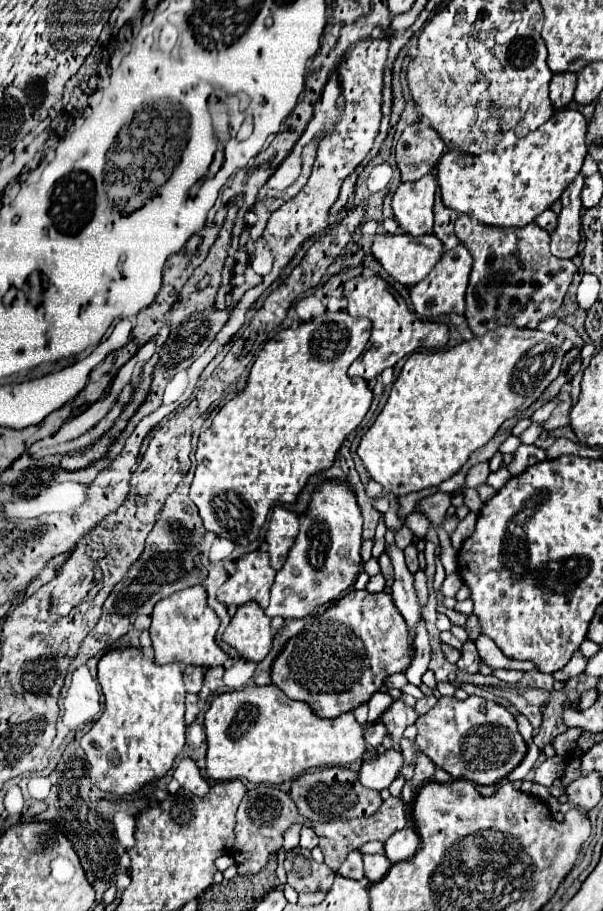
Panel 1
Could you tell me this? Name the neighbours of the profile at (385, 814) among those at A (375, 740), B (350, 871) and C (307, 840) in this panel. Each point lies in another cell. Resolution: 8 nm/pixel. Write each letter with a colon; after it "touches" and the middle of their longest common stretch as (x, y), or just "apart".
A: apart
B: touches (345, 859)
C: touches (316, 833)

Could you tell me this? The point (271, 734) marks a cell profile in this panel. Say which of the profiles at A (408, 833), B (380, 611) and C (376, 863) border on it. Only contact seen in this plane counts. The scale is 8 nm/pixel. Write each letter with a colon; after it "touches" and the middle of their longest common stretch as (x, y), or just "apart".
A: apart
B: touches (308, 704)
C: apart

